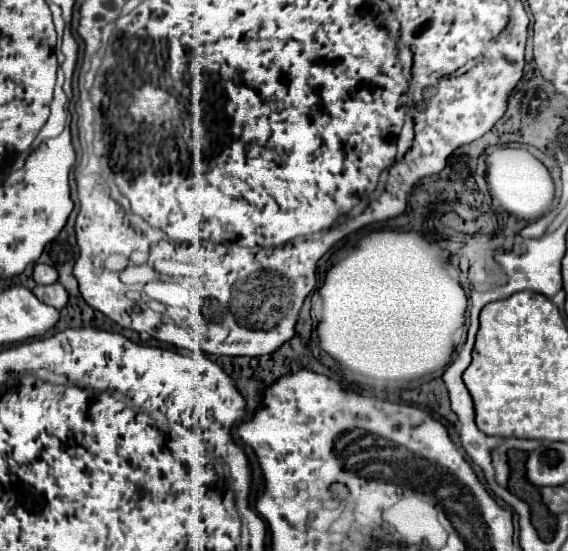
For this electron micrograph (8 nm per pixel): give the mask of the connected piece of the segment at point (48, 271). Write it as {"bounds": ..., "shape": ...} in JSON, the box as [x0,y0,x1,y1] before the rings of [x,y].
{"bounds":[34,263,58,285],"shape":[[[38,263],[36,267],[34,267],[34,281],[38,283],[38,285],[52,285],[52,283],[56,283],[58,281],[58,271],[52,267],[52,265],[42,265],[42,263]]]}

